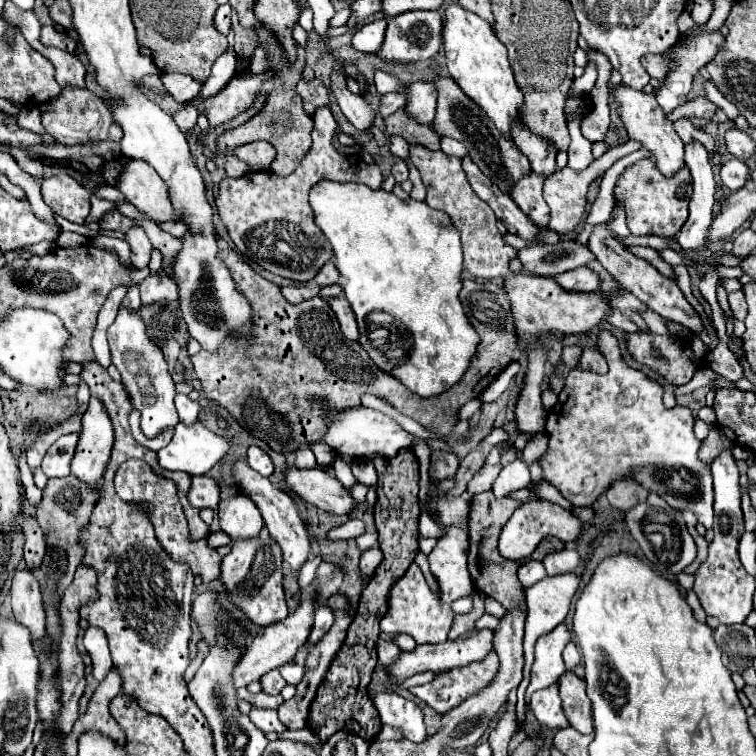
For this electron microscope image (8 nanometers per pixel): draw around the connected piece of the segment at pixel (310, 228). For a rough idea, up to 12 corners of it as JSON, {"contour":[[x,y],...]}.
{"contour":[[315,111],[295,173],[223,179],[219,217],[237,249],[299,283],[333,259],[315,225],[321,179],[381,189],[381,169],[335,151]]}

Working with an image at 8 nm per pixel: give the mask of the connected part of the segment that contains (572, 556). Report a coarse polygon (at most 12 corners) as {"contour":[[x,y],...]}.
{"contour":[[561,551],[545,561],[549,575],[575,571],[581,563],[577,551]]}

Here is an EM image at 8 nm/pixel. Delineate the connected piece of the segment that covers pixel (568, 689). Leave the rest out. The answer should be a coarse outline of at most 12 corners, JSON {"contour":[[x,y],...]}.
{"contour":[[573,673],[559,679],[571,727],[593,733],[585,683]]}

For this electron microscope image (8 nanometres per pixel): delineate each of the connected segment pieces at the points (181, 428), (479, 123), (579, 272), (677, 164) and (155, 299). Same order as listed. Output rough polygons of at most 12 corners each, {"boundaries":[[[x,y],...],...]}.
{"boundaries":[[[201,421],[177,423],[159,449],[169,471],[205,475],[227,455],[227,437]],[[435,77],[435,131],[461,141],[503,193],[529,159],[451,77]],[[589,267],[555,277],[567,291],[597,291],[599,275]],[[613,91],[629,139],[653,151],[665,177],[683,167],[683,141],[651,93]],[[163,273],[141,283],[141,303],[177,299],[177,285]]]}

